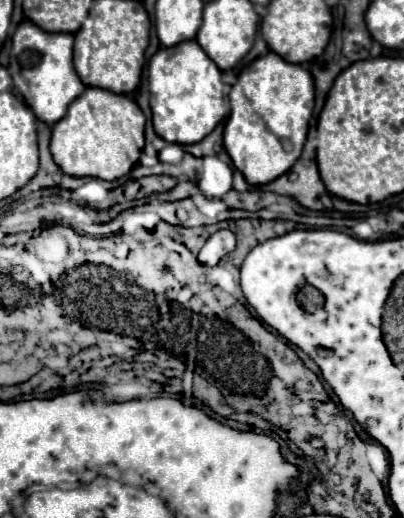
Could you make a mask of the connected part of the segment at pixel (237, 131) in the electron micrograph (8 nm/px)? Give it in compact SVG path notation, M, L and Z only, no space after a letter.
M269 52L269 54L253 60L239 74L237 82L233 84L233 88L229 92L231 112L225 124L223 144L225 144L227 152L229 152L235 168L241 170L241 174L245 176L245 180L251 186L267 184L269 180L275 180L277 176L289 172L291 166L303 154L303 150L305 150L305 146L309 142L313 144L315 162L317 162L317 144L319 144L317 124L319 124L319 117L314 119L311 115L311 112L313 114L313 96L315 96L315 90L313 90L313 78L311 78L311 74L303 66L299 66L299 64L285 62L275 52Z

